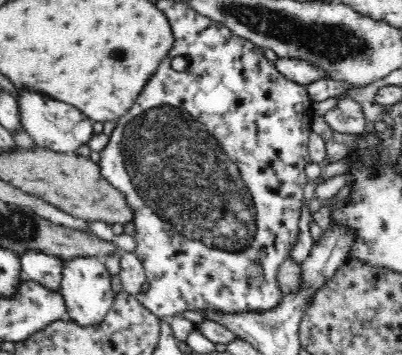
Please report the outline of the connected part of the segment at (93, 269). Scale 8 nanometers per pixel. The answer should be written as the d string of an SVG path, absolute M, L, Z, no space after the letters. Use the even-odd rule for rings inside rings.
M76 255L62 261L62 277L59 289L69 306L71 321L80 325L92 325L102 318L113 307L117 294L112 292L112 273L104 264L104 258L97 255Z

